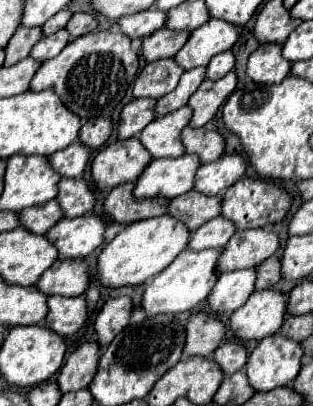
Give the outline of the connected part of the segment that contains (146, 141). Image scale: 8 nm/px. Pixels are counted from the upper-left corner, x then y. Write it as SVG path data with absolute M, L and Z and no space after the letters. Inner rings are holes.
M181 107L165 117L153 119L141 133L139 141L141 145L151 153L153 159L175 159L185 153L183 143L179 139L181 129L189 123L189 107Z

